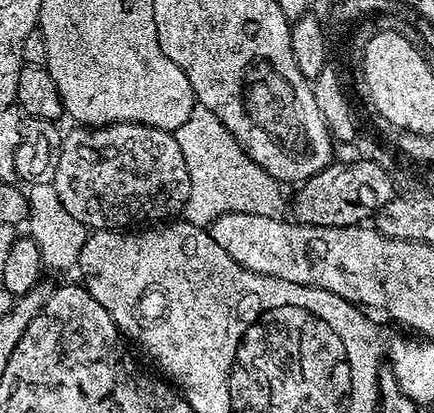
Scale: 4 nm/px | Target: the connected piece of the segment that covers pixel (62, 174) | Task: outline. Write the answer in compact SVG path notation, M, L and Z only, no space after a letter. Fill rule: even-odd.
M121 121L113 125L74 126L64 134L60 162L52 181L61 205L87 228L121 231L178 216L189 199L192 183L184 155L170 130Z

